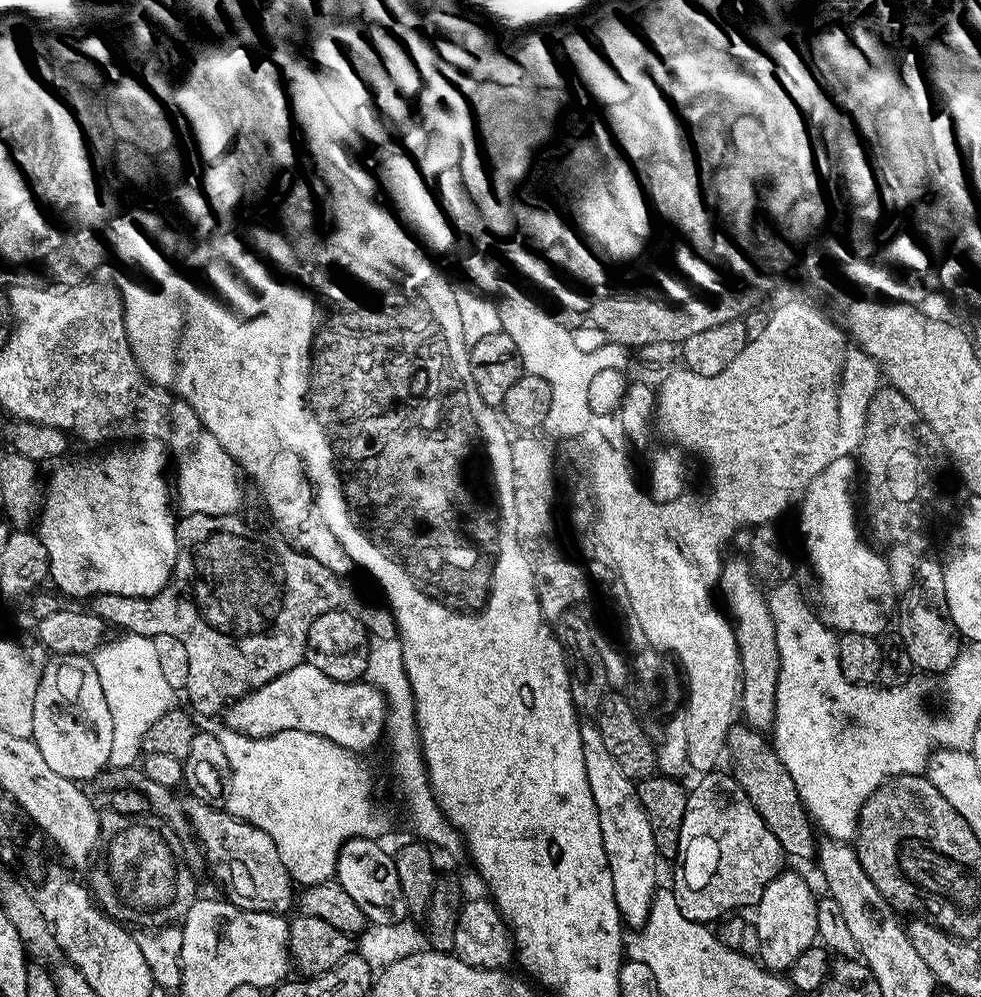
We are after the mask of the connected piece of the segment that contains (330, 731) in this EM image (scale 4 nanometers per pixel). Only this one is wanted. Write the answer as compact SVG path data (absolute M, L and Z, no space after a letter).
M307 662L286 670L278 678L266 682L258 690L248 692L241 700L229 704L222 713L223 727L243 736L273 736L282 730L306 730L306 734L316 734L342 746L348 752L364 754L367 748L381 743L384 736L384 696L367 682L338 682L322 672L317 665Z

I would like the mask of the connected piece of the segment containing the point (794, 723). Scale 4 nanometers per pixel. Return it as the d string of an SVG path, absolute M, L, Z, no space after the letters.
M785 582L775 585L767 593L768 609L772 615L774 634L776 635L777 658L779 668L777 670L777 682L775 688L775 719L772 721L770 729L770 743L776 753L776 757L786 766L790 778L794 778L794 786L798 790L800 800L804 804L804 809L808 812L808 819L817 829L824 831L823 835L829 840L842 840L845 842L855 841L858 825L860 823L860 811L866 802L866 798L880 787L886 780L891 780L893 776L918 776L928 767L929 749L924 749L924 739L936 728L936 720L928 713L928 708L924 705L924 692L920 688L915 688L912 682L903 684L901 688L882 688L870 684L851 684L842 674L840 663L838 662L838 650L836 642L837 633L833 632L827 624L820 621L816 615L815 607L800 593L800 588L796 582Z

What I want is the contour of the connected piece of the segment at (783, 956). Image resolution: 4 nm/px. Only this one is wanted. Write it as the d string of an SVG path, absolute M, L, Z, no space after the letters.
M781 870L777 876L770 882L770 886L766 886L766 890L762 894L762 898L754 906L754 923L758 930L758 938L760 939L760 950L758 960L761 965L769 973L784 974L792 967L794 958L798 958L798 954L802 954L802 950L813 947L817 943L818 937L816 927L818 926L818 916L816 914L817 893L812 893L812 888L799 876L796 872L788 872L789 870Z

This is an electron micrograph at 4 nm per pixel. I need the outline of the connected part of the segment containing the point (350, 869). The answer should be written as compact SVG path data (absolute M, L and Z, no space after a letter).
M371 837L350 839L343 844L336 858L335 879L371 925L396 924L407 919L408 911L399 885L395 857Z

